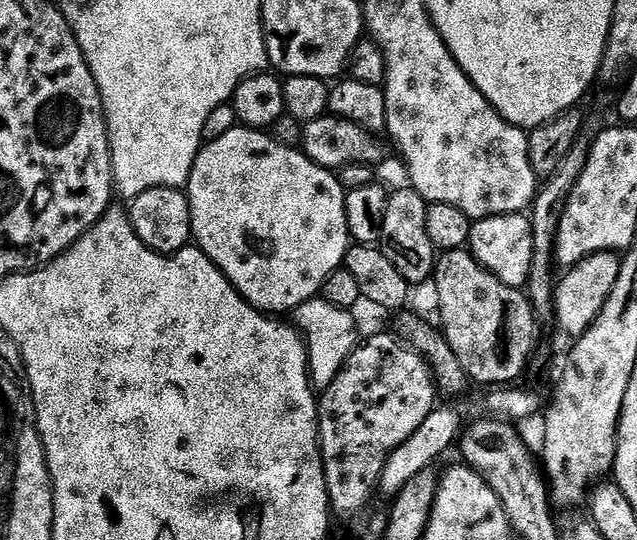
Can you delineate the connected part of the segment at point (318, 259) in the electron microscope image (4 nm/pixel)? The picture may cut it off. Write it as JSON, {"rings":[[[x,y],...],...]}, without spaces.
{"rings":[[[237,125],[230,132],[224,133],[218,140],[207,142],[199,151],[194,168],[190,174],[188,184],[188,198],[190,200],[190,229],[197,246],[202,248],[207,257],[223,271],[227,279],[234,284],[239,295],[263,313],[278,313],[274,311],[286,311],[293,313],[301,303],[315,298],[321,292],[322,287],[328,281],[333,271],[339,270],[346,262],[346,253],[352,246],[350,230],[348,229],[348,217],[346,216],[346,192],[347,188],[337,179],[335,172],[328,167],[321,167],[319,163],[313,163],[306,152],[296,147],[280,145],[273,134],[262,129],[251,129]]]}

